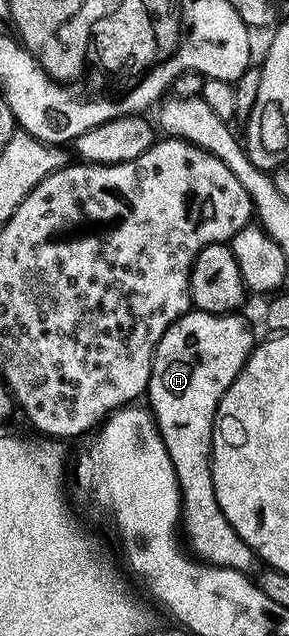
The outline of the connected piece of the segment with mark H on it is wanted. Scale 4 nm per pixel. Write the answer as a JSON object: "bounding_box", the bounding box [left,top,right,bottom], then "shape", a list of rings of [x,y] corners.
{"bounding_box":[145,310,256,569],"shape":[[[191,310],[172,322],[172,326],[164,330],[164,338],[160,338],[154,351],[150,385],[145,391],[145,395],[150,396],[148,408],[157,423],[158,437],[162,439],[178,475],[178,490],[182,497],[180,516],[184,521],[185,535],[186,532],[190,535],[187,540],[185,537],[185,547],[203,565],[211,568],[238,569],[254,555],[218,509],[210,469],[218,407],[228,386],[232,386],[256,347],[256,339],[240,317],[238,314],[217,316],[211,312]]]}

